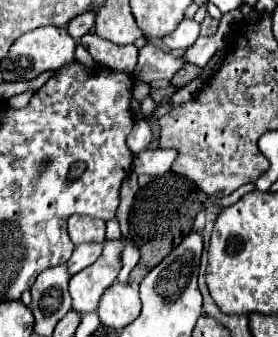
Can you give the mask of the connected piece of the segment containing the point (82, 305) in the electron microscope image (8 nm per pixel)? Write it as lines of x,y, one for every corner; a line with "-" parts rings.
104,241
104,251
96,259
96,263
92,263
92,267
86,267
70,279
72,307
76,313
86,315
98,309
104,291
116,281
118,271
122,269
120,253
120,241

